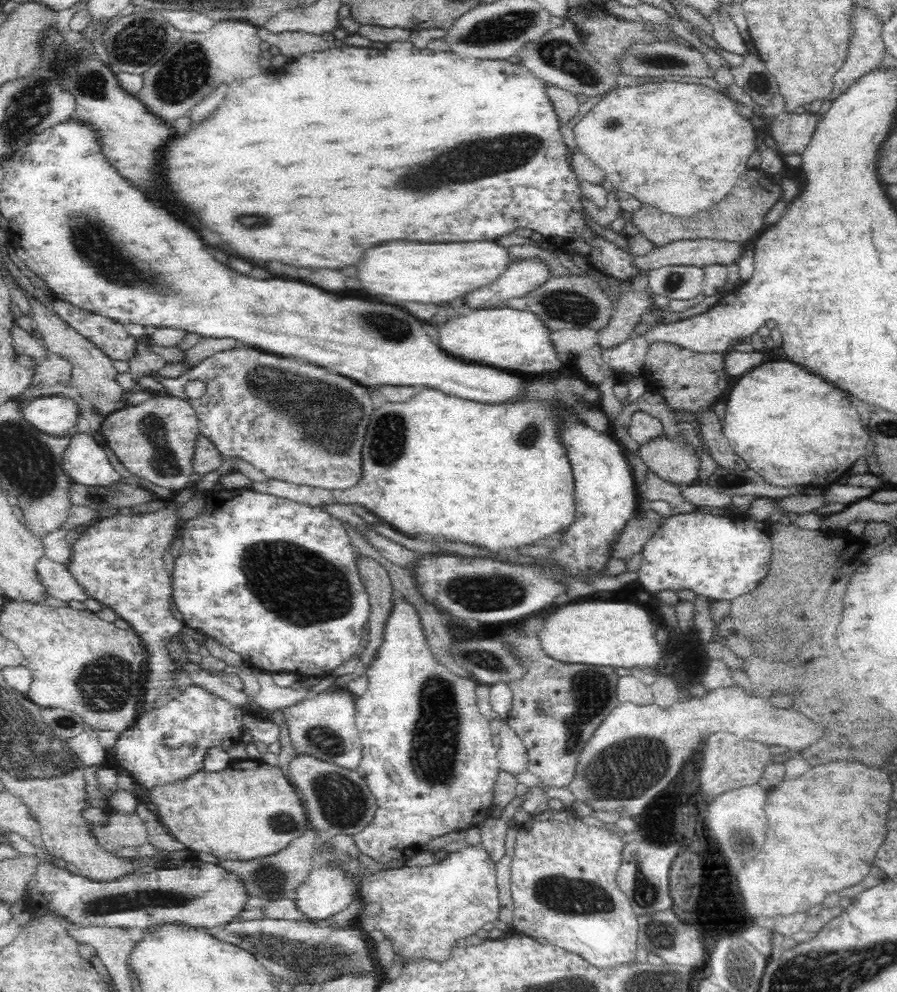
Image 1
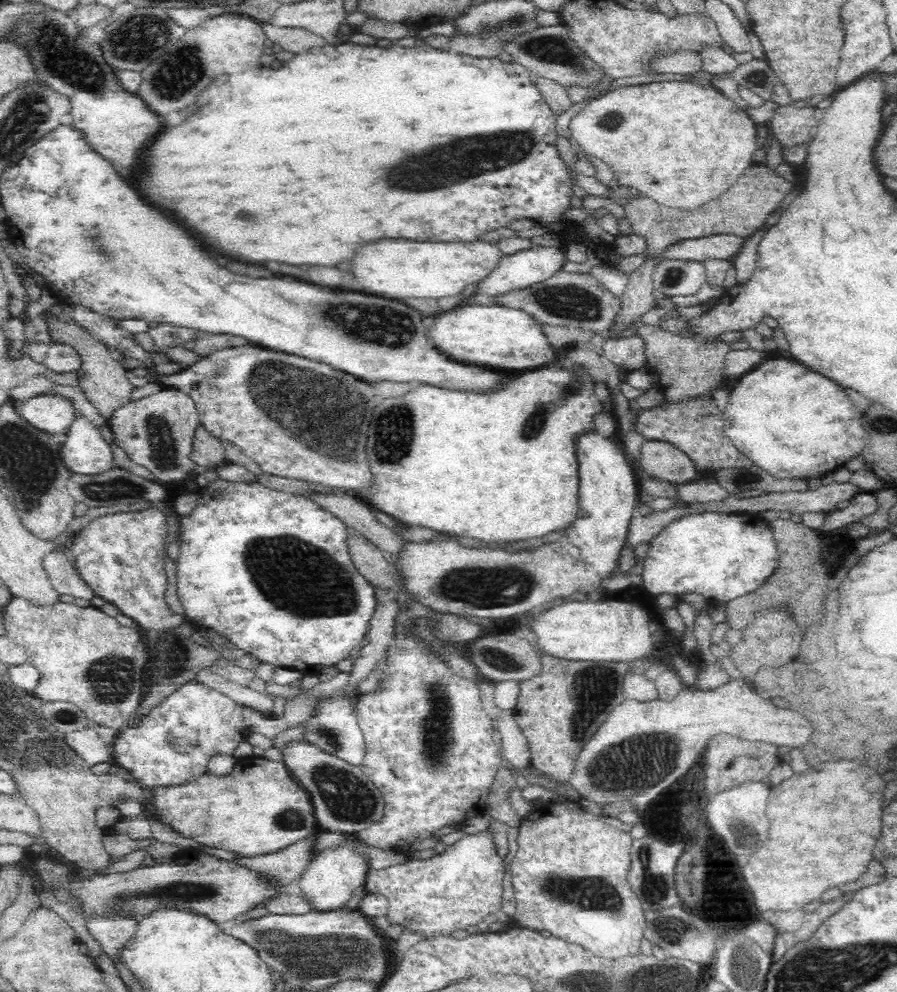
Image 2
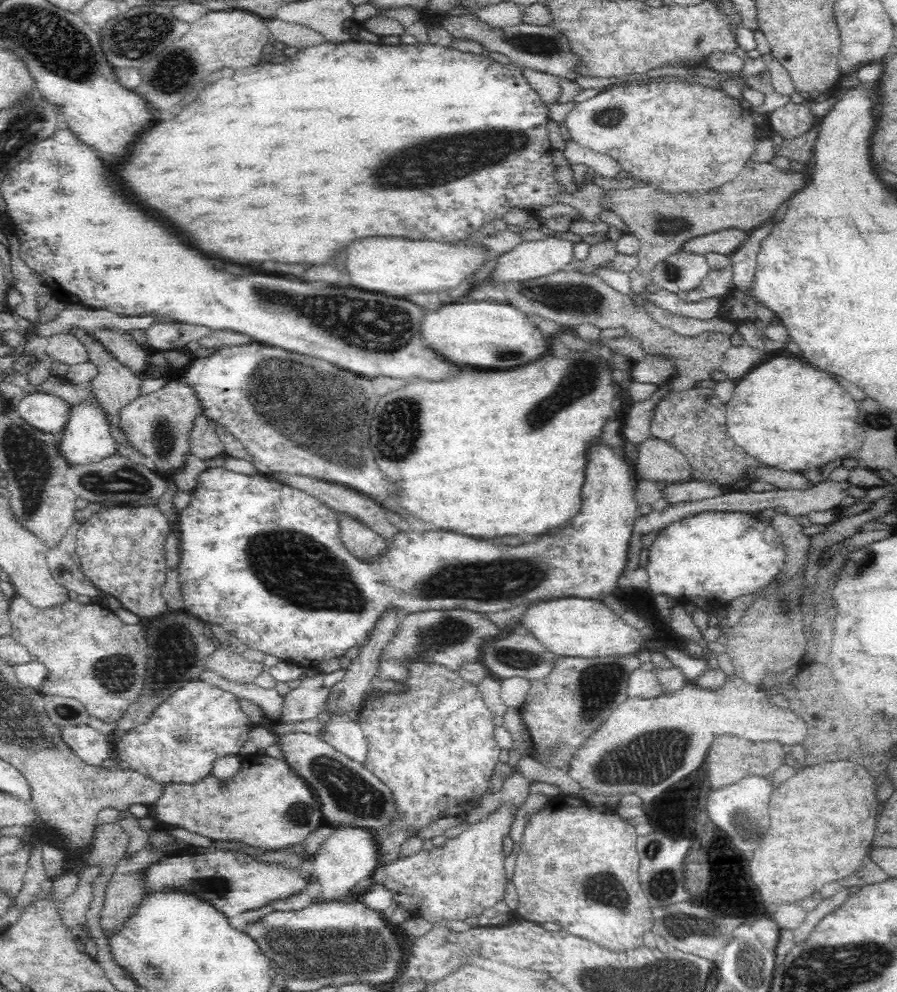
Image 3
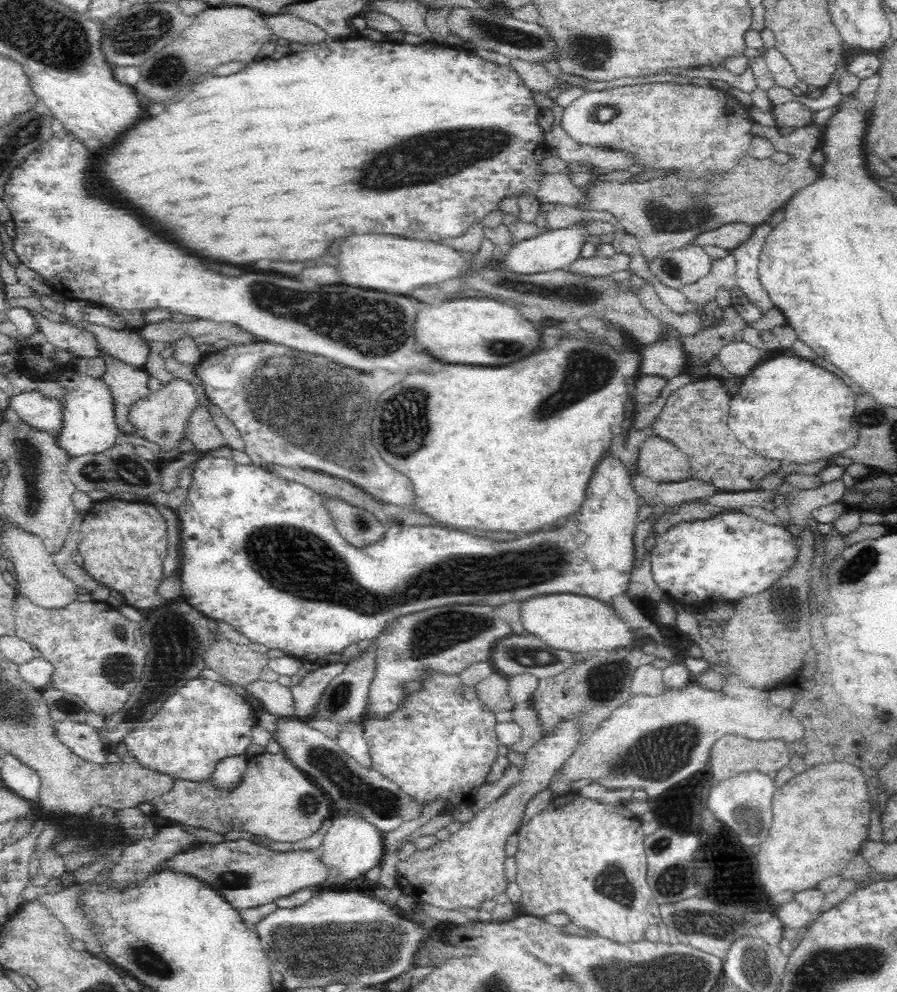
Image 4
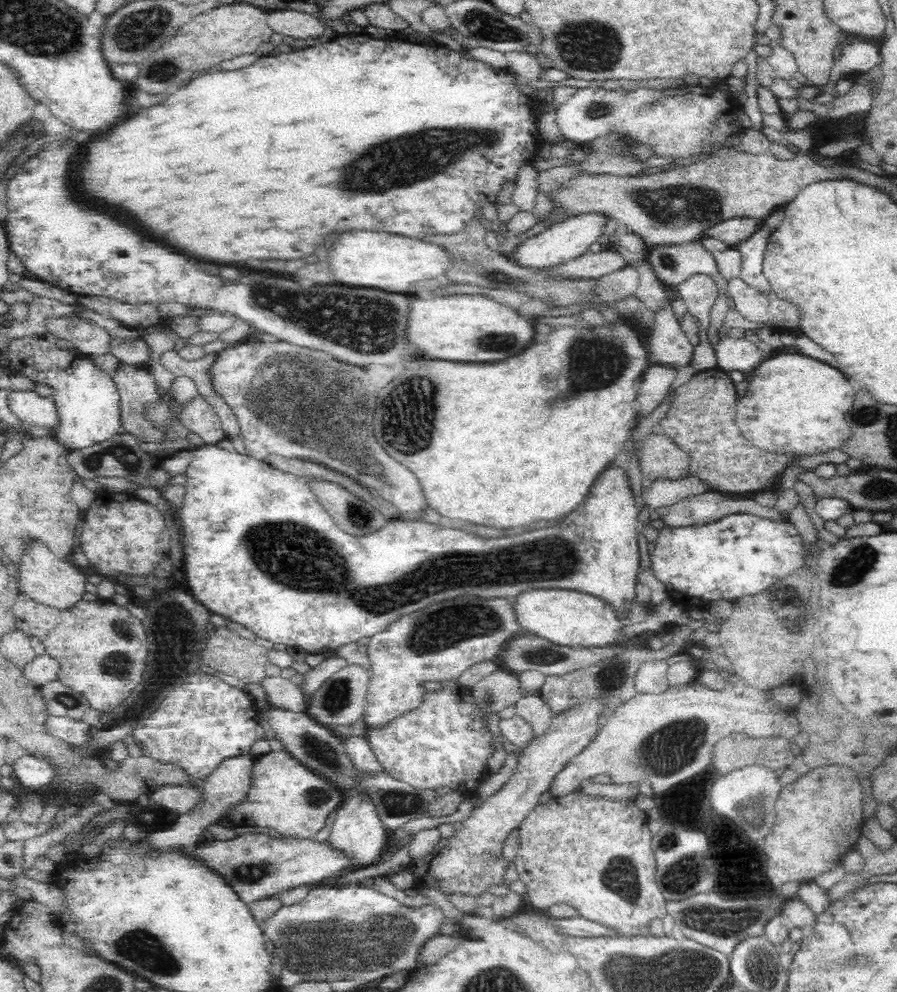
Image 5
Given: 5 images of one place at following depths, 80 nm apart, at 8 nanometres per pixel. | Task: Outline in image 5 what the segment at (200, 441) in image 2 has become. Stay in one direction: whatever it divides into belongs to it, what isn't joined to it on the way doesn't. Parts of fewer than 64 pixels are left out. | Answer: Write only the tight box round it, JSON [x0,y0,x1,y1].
[180,394,226,443]

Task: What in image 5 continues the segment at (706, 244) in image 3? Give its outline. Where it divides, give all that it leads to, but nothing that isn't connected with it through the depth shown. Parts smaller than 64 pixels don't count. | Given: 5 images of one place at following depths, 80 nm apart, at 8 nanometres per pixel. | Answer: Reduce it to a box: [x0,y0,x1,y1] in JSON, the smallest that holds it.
[704,216,764,247]

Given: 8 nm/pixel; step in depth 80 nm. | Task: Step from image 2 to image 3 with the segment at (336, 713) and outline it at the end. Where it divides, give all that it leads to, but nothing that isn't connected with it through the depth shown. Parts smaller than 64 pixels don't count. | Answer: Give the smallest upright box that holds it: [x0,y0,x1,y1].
[319,716,368,765]

